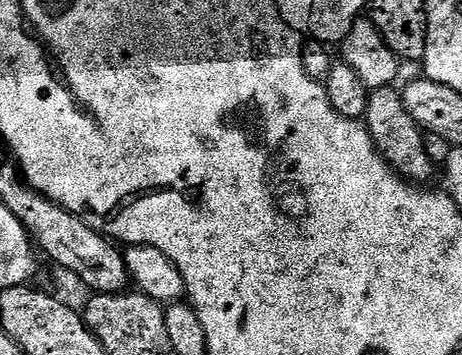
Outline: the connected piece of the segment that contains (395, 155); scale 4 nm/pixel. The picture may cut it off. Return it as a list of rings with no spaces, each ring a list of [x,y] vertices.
[[[384,86],[369,94],[369,105],[363,121],[369,127],[369,135],[373,137],[373,143],[377,145],[377,151],[381,157],[410,184],[428,183],[428,178],[435,173],[435,167],[432,160],[427,156],[425,151],[425,134],[421,127],[417,126],[415,120],[407,112],[402,95],[398,93],[393,86]]]

